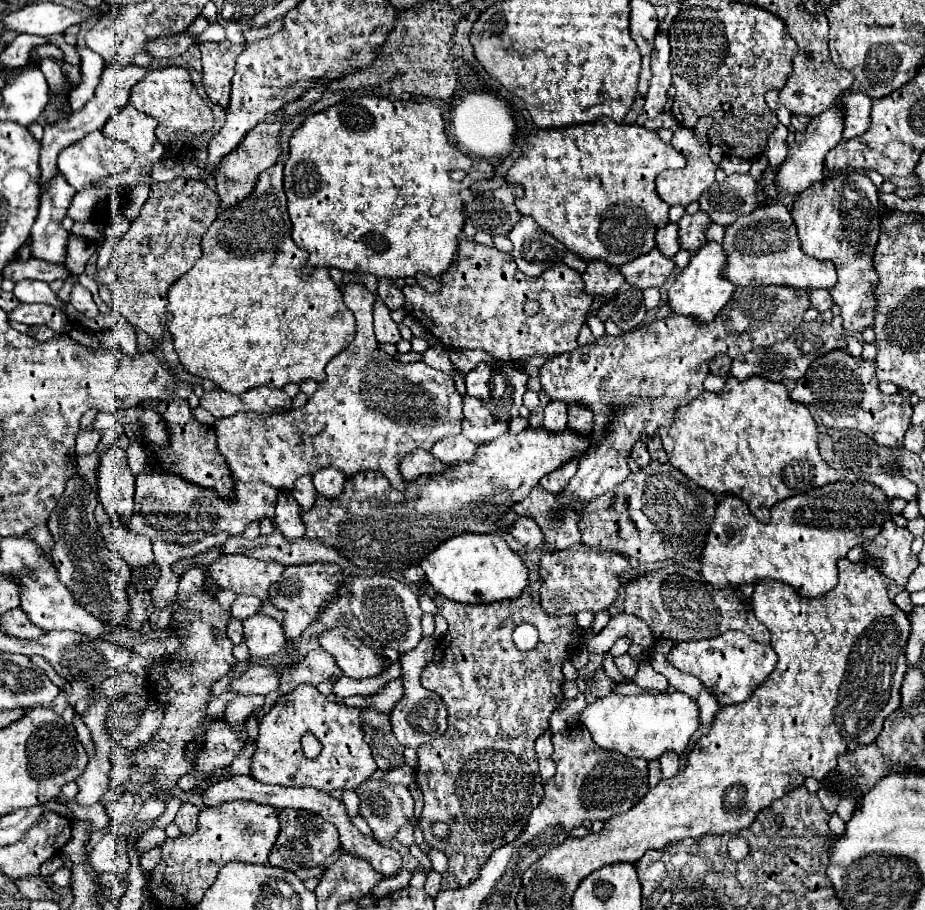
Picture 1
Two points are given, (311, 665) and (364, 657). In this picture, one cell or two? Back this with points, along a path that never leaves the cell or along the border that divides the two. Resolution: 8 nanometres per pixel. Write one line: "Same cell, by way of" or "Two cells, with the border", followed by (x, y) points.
Two cells, with the border (320, 647), (334, 656), (343, 675)

